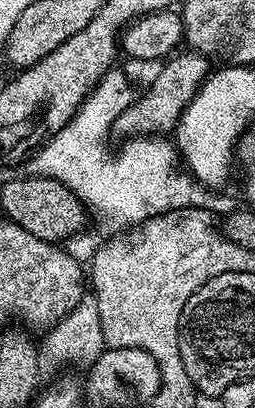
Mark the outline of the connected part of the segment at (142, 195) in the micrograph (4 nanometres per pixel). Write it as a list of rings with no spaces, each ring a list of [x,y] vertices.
[[[109,72],[88,95],[80,111],[68,125],[53,134],[31,155],[31,173],[41,178],[56,178],[74,192],[104,222],[130,228],[159,214],[178,208],[202,206],[216,216],[227,216],[238,210],[238,204],[224,192],[210,192],[201,186],[187,169],[182,168],[178,154],[167,141],[152,136],[136,136],[125,150],[112,154],[108,133],[134,101],[134,86],[123,72]]]

